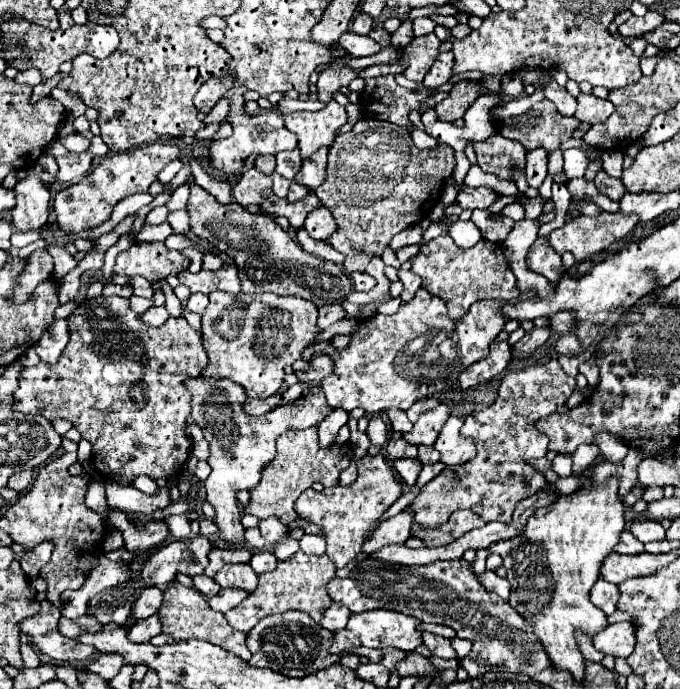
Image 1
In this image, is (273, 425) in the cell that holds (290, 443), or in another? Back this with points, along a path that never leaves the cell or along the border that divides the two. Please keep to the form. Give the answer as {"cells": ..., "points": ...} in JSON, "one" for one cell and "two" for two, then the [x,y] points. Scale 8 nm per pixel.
{"cells":"two","points":[[250,491],[257,487],[257,484],[261,481],[261,474],[277,456],[277,440],[285,432],[301,431],[316,426]]}

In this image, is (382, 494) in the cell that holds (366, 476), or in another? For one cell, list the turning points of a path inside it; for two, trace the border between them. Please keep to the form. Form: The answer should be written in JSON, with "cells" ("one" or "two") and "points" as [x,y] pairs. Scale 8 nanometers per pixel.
{"cells":"one","points":[[377,483]]}

